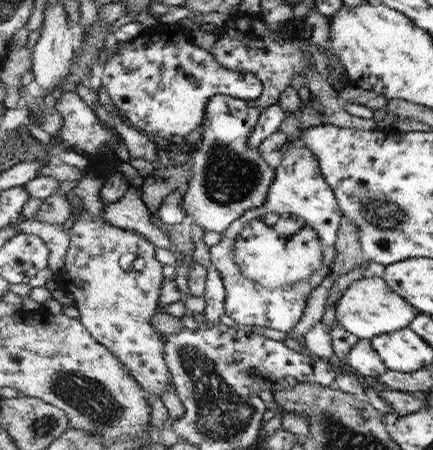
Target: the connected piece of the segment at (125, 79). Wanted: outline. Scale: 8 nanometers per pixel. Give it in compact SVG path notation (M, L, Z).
M156 20L158 22L154 26L156 36L148 36L148 33L144 32L137 38L122 43L122 47L116 54L108 59L101 77L101 84L112 99L114 107L131 126L147 135L158 134L162 138L188 136L204 123L208 101L212 99L212 96L228 95L242 100L255 100L261 96L263 83L252 73L224 68L218 60L214 60L210 51L206 52L201 47L194 46L192 42L172 40L174 36L168 36L168 32L194 32L193 29L187 30L178 24L181 20L174 24L164 24Z

